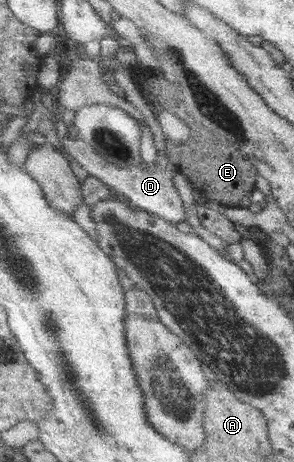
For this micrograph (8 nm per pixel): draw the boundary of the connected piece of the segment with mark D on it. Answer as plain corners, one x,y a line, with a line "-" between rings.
146,110
144,116
148,120
148,122
145,122
145,125
150,128
156,150
158,151
156,165
133,166
130,169
121,168
108,161
108,158
102,156
102,154
99,154
92,144
84,141
80,136
77,136
77,140
71,140
69,139
70,134
68,134
66,140
62,140
62,144
64,144
67,153
85,170
94,177
101,179
115,194
127,199
132,205
148,210
152,214
161,216
172,223
184,222
186,221
186,216
188,216
186,214
187,206
179,188
176,186
175,178
179,168
177,164
174,164
171,154
168,152
171,145
164,142
164,132
162,132
162,126
156,122
154,112

